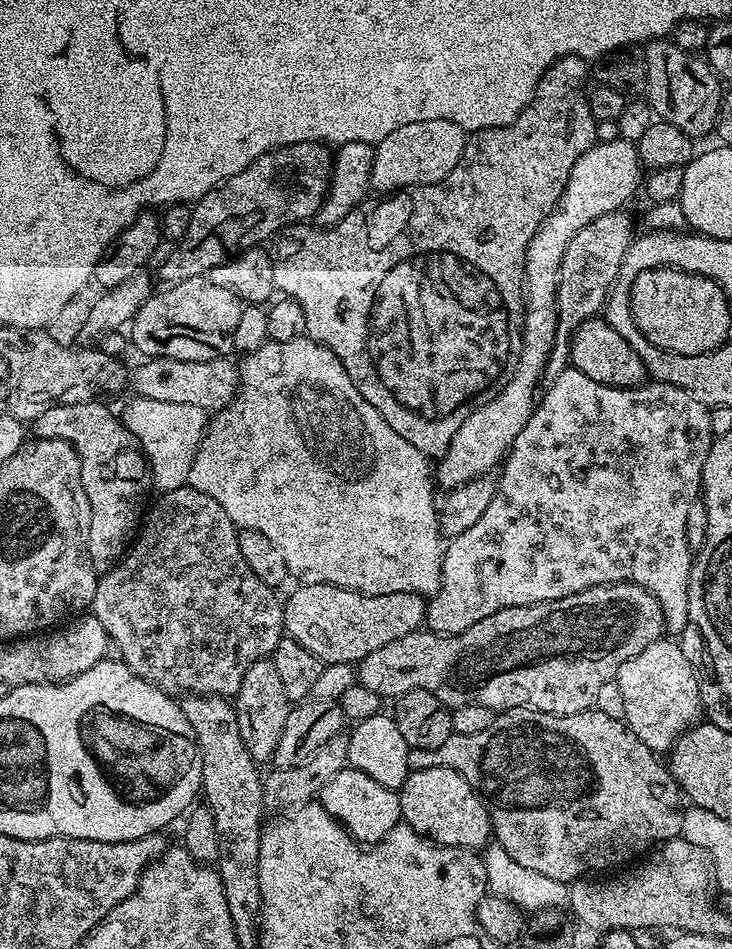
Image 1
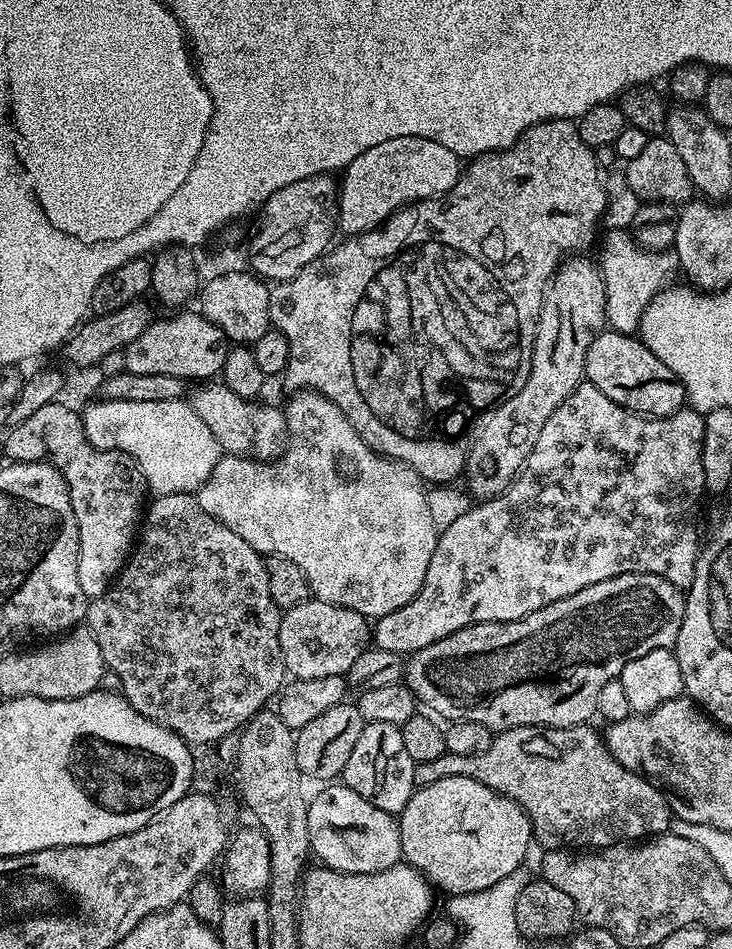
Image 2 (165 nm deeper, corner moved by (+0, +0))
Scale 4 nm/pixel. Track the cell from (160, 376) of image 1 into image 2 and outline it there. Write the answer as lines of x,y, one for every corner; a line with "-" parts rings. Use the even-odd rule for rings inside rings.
208,382
197,388
200,389
190,397
192,409
210,426
210,434
214,434
227,455
268,462
283,453
288,443
288,423
279,407
271,408
268,404
239,397
223,382

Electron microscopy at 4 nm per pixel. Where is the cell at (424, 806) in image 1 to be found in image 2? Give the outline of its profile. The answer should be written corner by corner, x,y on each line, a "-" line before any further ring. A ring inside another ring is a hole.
465,776
438,778
438,782
419,785
410,802
406,802
399,812
398,819
403,863
417,868
439,891
441,888
448,892
449,897
474,894
494,886
494,882
502,882
502,878
512,876
515,868
523,862
528,847
534,844
530,818
513,800

